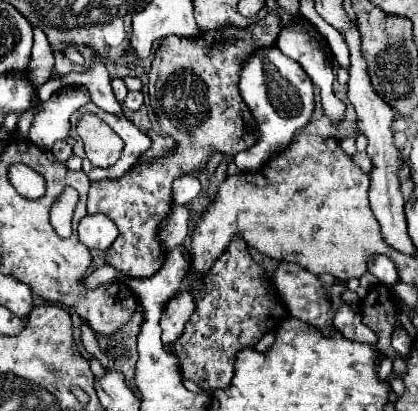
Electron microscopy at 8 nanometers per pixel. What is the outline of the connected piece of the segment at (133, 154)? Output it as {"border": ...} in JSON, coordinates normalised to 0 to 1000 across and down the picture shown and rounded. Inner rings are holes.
{"border":[[[211,248],[211,253],[196,258],[191,268],[182,268],[182,273],[167,282],[167,302],[172,302],[167,331],[182,341],[182,350],[177,350],[177,375],[187,375],[187,380],[201,389],[196,414],[206,418],[206,428],[211,428],[215,438],[287,433],[292,423],[301,423],[301,418],[321,404],[321,394],[325,394],[325,389],[344,375],[344,365],[359,355],[359,336],[354,336],[340,316],[330,316],[301,282],[258,277],[258,273],[239,268],[225,248]],[[201,273],[234,277],[234,282],[239,282],[268,316],[278,316],[282,331],[297,341],[292,380],[287,380],[287,389],[282,389],[273,404],[263,404],[263,409],[230,409],[230,404],[220,404],[215,389],[206,384],[206,375],[201,375],[201,365],[196,365],[196,345],[191,345],[191,336],[187,336],[182,316],[177,316],[177,307],[182,307],[182,282],[191,282],[191,277],[201,277]]]}

